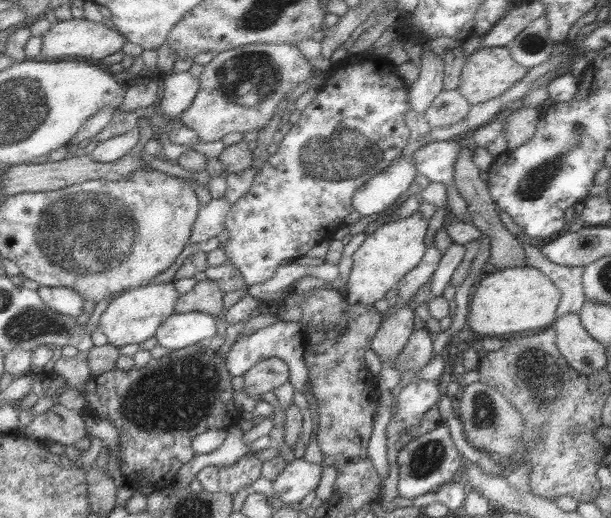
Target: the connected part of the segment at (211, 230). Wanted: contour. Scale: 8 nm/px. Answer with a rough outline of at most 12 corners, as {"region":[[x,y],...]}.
{"region":[[223,196],[200,207],[188,245],[219,235],[232,205]]}

